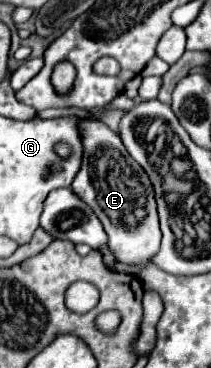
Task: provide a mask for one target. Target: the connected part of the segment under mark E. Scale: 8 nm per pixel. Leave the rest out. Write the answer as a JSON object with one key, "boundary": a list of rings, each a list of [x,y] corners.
{"boundary":[[[83,120],[81,136],[85,154],[81,170],[75,176],[71,188],[101,218],[109,236],[109,248],[115,258],[129,266],[145,266],[159,252],[161,242],[157,204],[153,196],[153,186],[149,184],[149,176],[129,156],[121,138],[103,122]]]}

